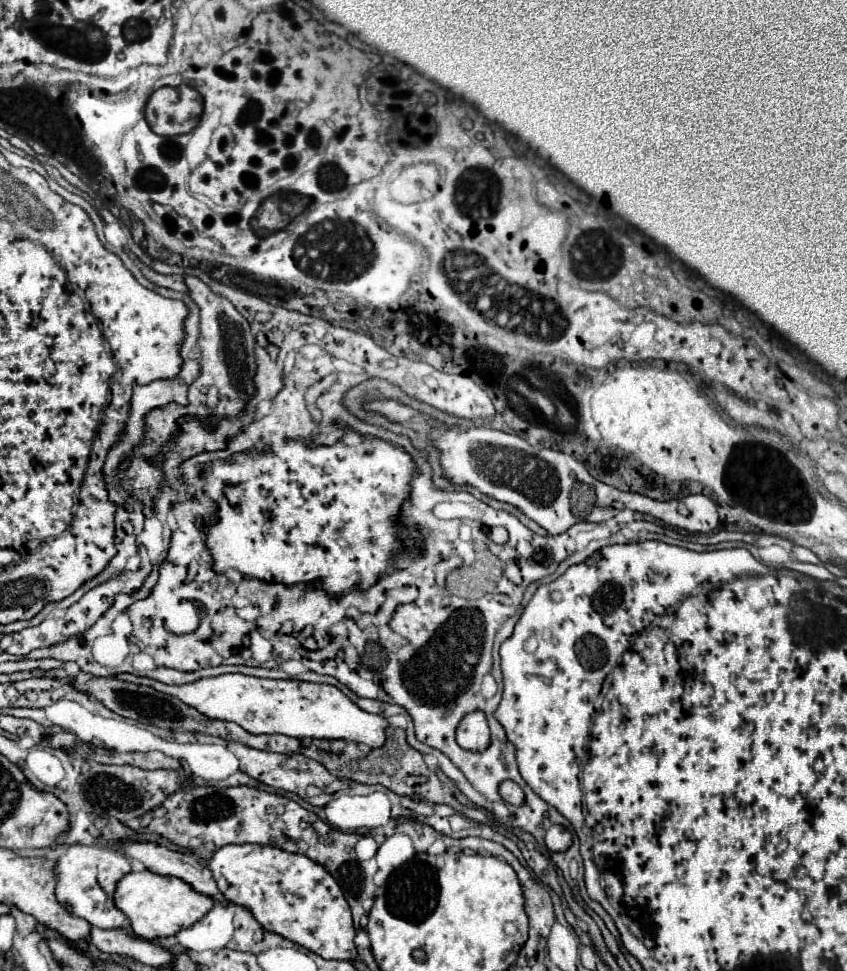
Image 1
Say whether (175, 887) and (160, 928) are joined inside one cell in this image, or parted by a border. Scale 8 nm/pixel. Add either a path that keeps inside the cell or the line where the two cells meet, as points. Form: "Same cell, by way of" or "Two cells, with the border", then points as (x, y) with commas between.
Same cell, by way of (158, 905)

